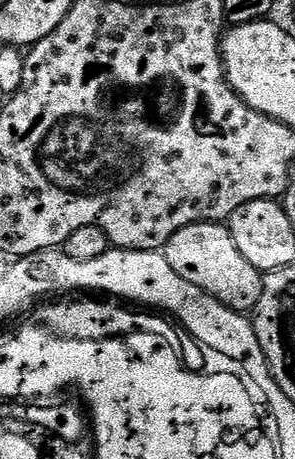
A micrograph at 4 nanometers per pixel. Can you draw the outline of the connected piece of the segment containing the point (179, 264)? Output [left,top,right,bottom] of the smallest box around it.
[162,223,264,314]

